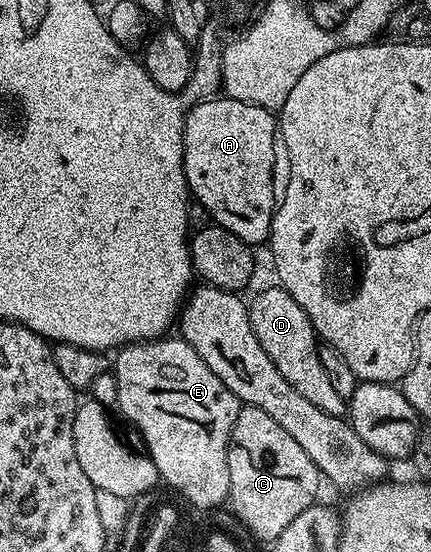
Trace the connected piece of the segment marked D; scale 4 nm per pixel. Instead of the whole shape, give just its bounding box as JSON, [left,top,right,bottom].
[248,286,346,416]

